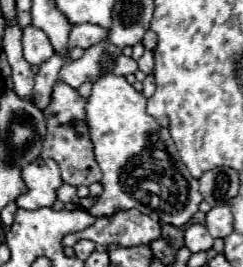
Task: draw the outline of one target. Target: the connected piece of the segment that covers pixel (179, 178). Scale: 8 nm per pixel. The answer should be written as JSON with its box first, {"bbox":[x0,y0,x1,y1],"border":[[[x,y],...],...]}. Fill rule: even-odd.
{"bbox":[85,74,203,228],"border":[[[107,74],[105,78],[93,84],[91,96],[87,98],[85,112],[87,112],[89,136],[95,146],[95,160],[103,172],[103,178],[101,178],[103,192],[87,212],[91,216],[111,216],[117,210],[135,208],[159,222],[181,228],[193,218],[193,214],[199,210],[199,204],[203,202],[203,196],[199,194],[199,182],[183,166],[171,136],[161,134],[163,130],[159,122],[145,112],[145,104],[147,104],[147,98],[141,92],[135,92],[133,86],[123,76]]]}

